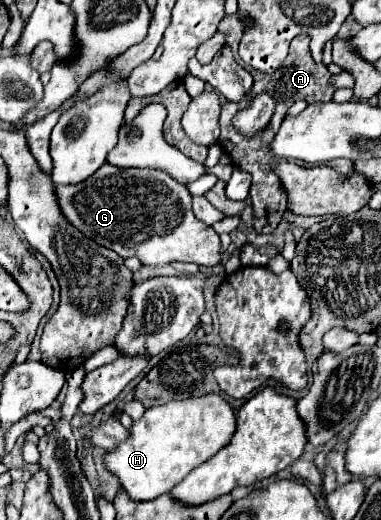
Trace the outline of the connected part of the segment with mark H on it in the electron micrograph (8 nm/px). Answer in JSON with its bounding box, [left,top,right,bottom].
[103,394,235,502]

